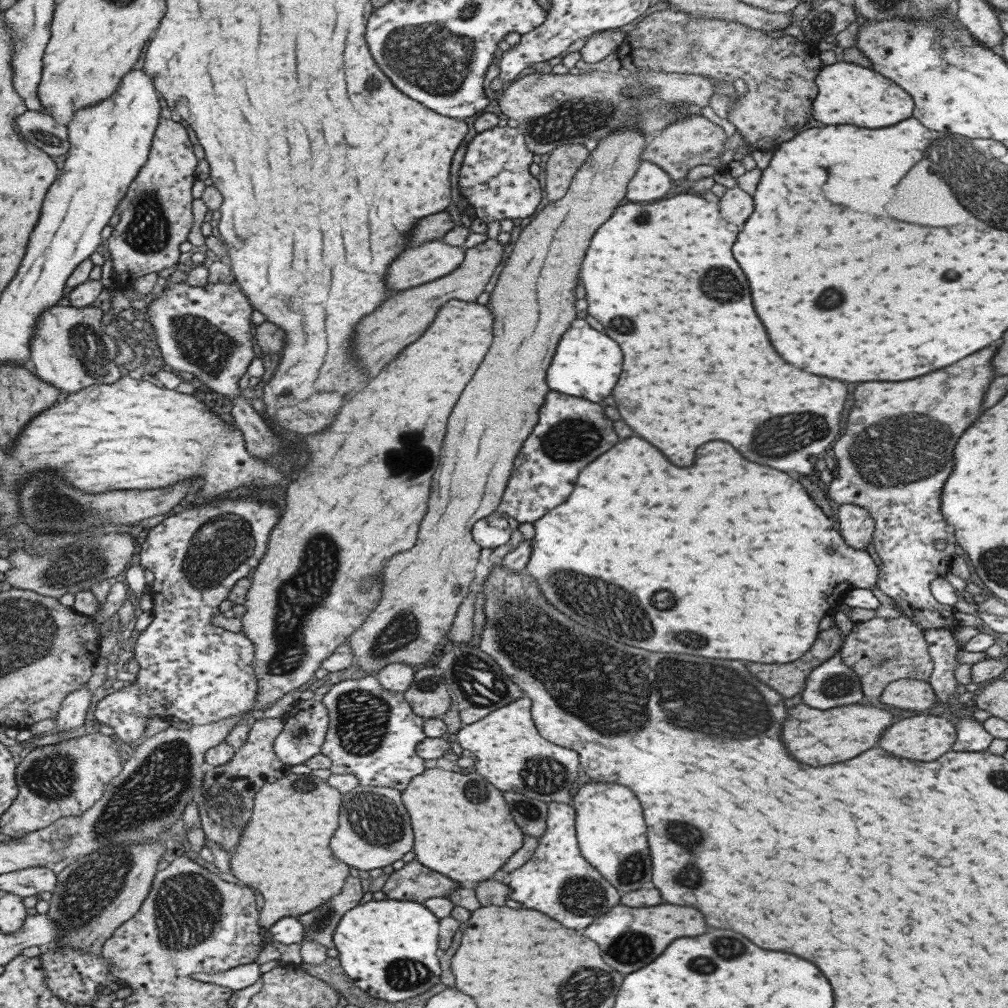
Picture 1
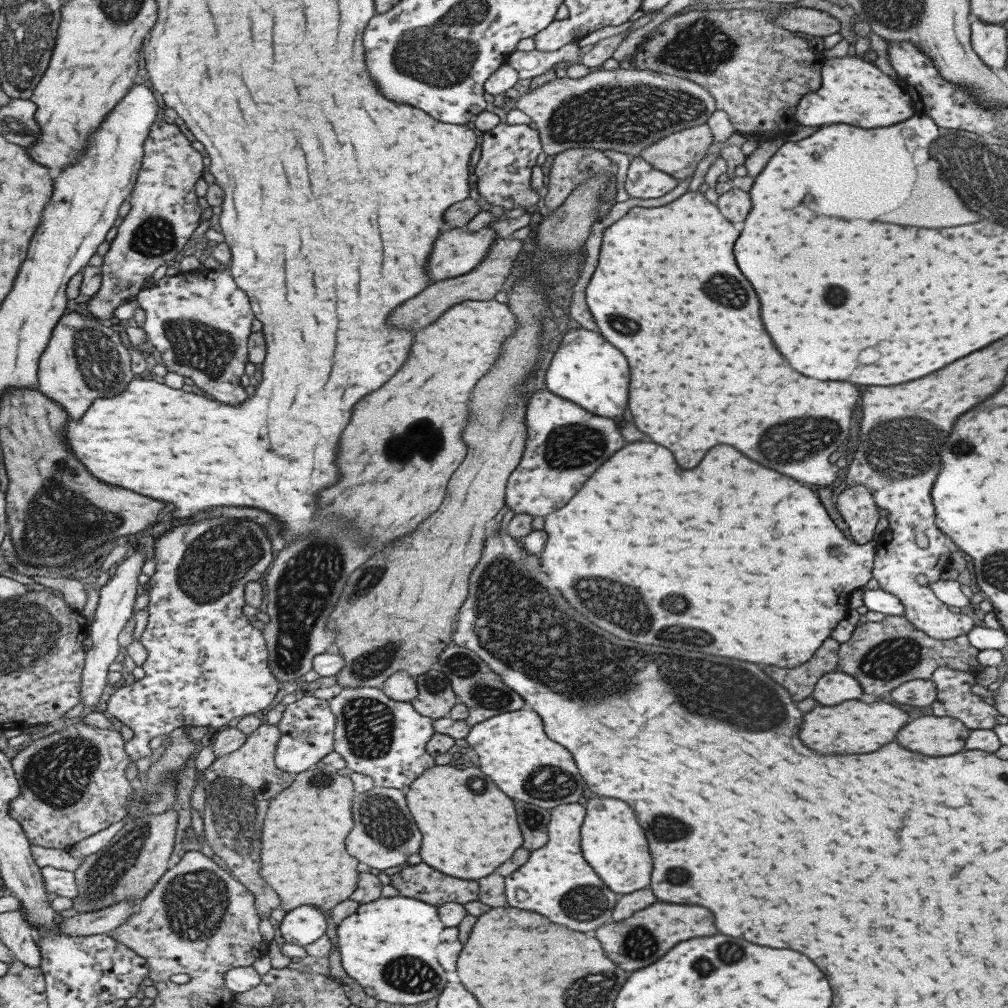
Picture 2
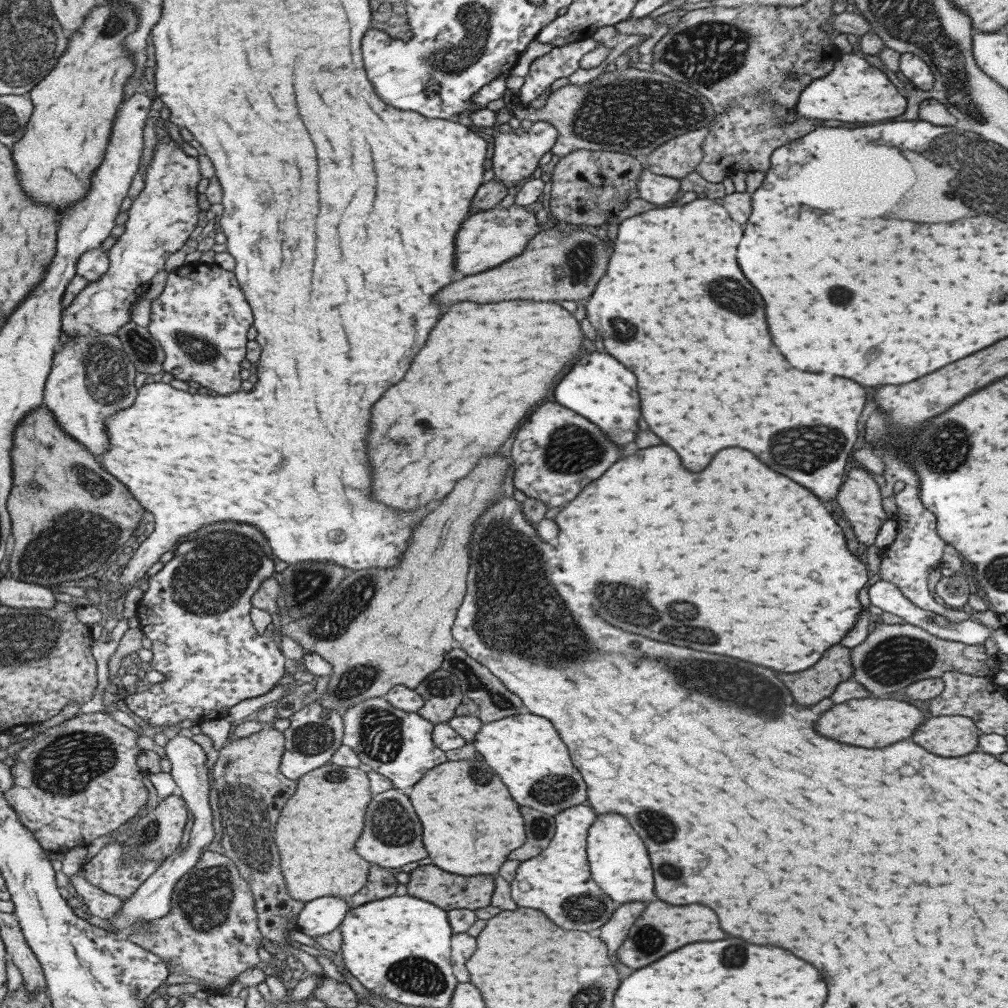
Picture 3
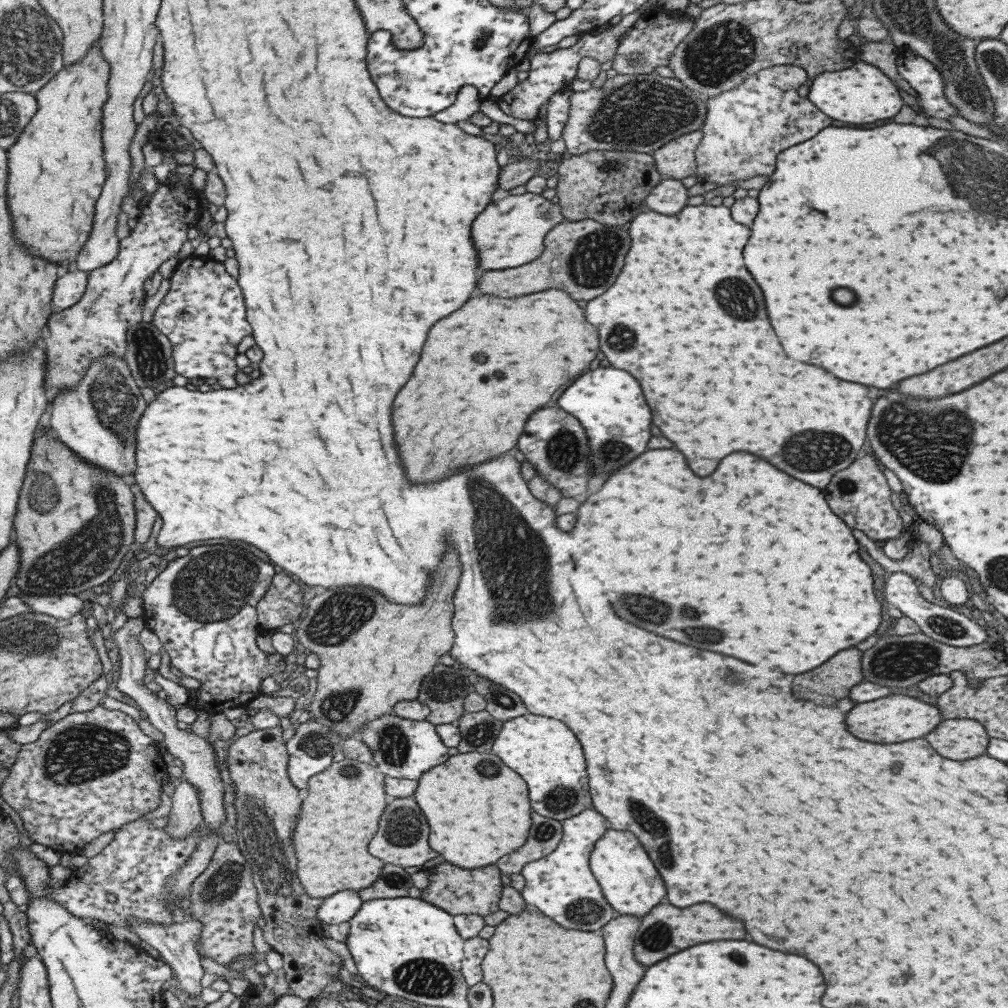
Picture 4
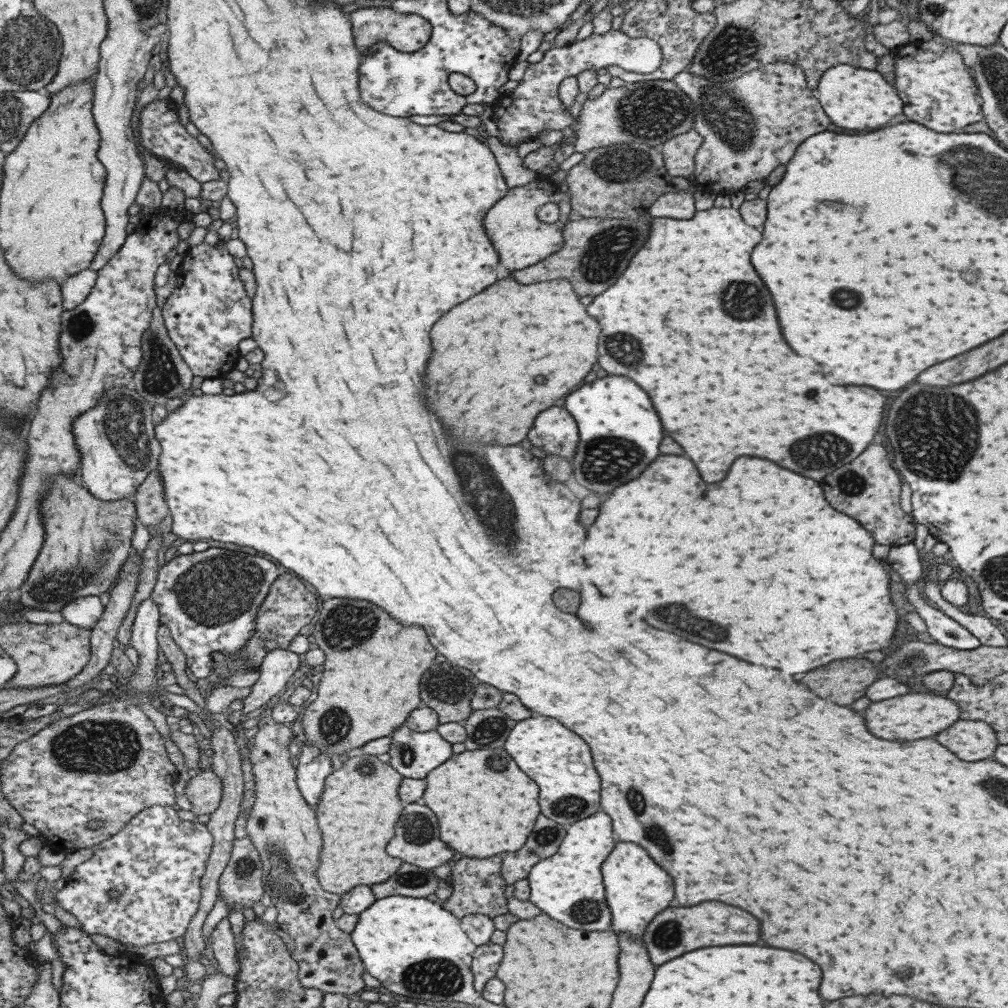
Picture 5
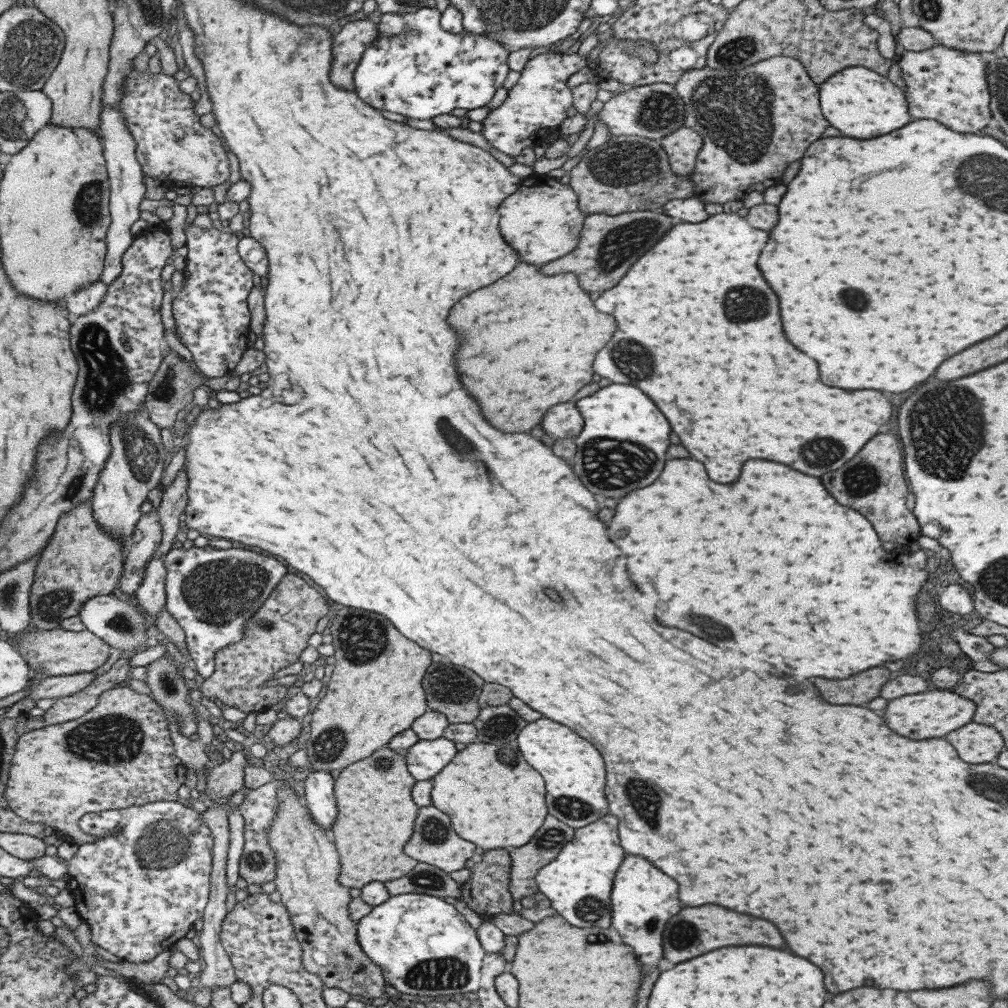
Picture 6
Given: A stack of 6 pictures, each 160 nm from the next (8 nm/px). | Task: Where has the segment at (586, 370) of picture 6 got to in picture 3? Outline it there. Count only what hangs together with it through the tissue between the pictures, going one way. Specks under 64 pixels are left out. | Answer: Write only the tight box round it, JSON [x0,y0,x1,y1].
[367,299,587,510]

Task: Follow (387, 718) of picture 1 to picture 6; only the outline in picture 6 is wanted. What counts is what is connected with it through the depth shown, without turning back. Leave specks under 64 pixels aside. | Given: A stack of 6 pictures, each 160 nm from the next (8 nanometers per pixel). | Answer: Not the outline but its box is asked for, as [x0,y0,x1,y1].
[404,737,458,780]

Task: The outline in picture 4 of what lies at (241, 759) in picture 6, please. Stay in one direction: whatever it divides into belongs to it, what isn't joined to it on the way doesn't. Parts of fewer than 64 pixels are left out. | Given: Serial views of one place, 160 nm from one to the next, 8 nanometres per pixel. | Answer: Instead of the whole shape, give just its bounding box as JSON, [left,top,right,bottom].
[164,780,202,838]

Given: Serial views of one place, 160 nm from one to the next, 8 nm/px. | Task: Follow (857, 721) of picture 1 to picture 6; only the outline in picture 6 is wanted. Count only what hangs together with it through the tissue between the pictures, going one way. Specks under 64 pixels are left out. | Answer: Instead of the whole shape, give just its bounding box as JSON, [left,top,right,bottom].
[883,689,975,740]

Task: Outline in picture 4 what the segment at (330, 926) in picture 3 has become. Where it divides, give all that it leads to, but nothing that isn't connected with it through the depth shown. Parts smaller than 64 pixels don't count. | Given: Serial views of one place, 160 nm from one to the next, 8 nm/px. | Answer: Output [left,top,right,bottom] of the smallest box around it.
[316,890,362,927]

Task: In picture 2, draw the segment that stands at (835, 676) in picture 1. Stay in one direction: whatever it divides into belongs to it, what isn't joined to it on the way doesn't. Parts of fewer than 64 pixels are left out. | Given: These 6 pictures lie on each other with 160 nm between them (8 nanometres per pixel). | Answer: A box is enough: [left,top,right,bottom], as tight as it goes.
[812,670,862,706]

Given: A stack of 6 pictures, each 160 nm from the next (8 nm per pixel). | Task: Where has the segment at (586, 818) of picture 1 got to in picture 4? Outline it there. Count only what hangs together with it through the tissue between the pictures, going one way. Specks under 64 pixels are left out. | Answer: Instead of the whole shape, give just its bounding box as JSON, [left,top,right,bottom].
[589,828,665,918]

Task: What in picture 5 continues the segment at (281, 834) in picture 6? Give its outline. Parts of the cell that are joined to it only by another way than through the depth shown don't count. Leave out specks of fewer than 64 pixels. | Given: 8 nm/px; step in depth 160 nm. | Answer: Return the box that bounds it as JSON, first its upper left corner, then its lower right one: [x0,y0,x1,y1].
[246,723,363,994]

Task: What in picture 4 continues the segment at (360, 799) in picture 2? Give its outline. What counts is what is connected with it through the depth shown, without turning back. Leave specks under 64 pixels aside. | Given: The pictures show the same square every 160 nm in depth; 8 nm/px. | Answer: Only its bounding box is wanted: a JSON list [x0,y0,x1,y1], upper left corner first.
[366,798,437,868]

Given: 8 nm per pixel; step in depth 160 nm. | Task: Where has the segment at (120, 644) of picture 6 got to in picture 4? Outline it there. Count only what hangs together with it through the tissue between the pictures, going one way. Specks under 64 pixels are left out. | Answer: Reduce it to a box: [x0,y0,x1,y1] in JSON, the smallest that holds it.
[17,591,89,620]

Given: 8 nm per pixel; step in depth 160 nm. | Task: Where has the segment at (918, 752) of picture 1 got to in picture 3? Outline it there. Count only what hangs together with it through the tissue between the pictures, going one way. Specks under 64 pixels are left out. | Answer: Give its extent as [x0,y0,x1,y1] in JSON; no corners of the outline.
[911,716,980,758]

